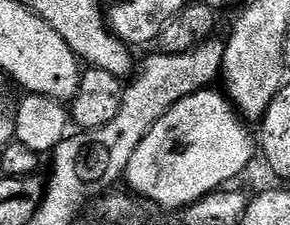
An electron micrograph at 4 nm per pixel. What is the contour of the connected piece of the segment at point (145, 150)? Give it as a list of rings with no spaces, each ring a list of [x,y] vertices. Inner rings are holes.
[[[213,87],[194,92],[176,102],[148,130],[144,142],[136,146],[132,162],[126,167],[125,183],[135,197],[151,200],[162,208],[185,209],[201,196],[217,192],[229,180],[234,180],[256,160],[256,140],[250,137],[247,121],[234,107],[229,96]],[[143,196],[143,197],[142,197]]]

